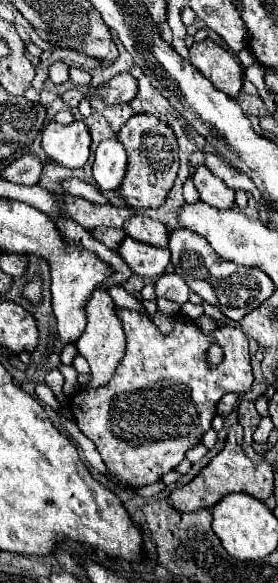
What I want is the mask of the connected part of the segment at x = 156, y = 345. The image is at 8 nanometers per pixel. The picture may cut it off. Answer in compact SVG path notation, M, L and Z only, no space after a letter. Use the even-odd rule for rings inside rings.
M117 309L117 313L119 313L119 317L121 317L121 321L123 321L123 329L125 329L125 335L127 335L125 357L119 361L119 365L117 365L117 369L115 369L115 375L111 377L109 383L105 383L105 385L101 385L101 387L97 387L97 389L89 389L89 391L87 391L87 389L77 389L75 395L69 397L69 409L71 409L73 417L75 417L77 427L83 429L83 435L89 437L89 439L97 445L97 451L101 453L101 459L103 459L103 463L105 463L105 467L107 467L107 479L113 481L113 483L119 485L119 487L145 487L145 485L153 485L153 483L161 481L161 477L163 477L165 473L173 471L173 469L185 459L185 453L187 453L189 449L193 449L195 445L201 443L201 437L211 429L211 421L213 421L213 417L215 417L215 413L217 413L217 403L219 403L219 399L221 399L223 395L227 395L227 393L243 395L243 393L251 391L253 373L251 373L251 359L249 359L249 341L247 341L245 333L243 333L241 329L235 329L235 327L229 327L229 325L219 327L213 335L203 335L189 319L185 319L185 317L181 317L181 315L179 315L179 319L177 319L177 323L175 323L173 333L161 335L161 333L157 331L157 327L155 327L145 315L135 313L135 311L127 311L127 309ZM211 343L219 343L219 345L223 347L223 363L221 363L219 367L209 367L209 363L207 363L207 349L209 349Z

